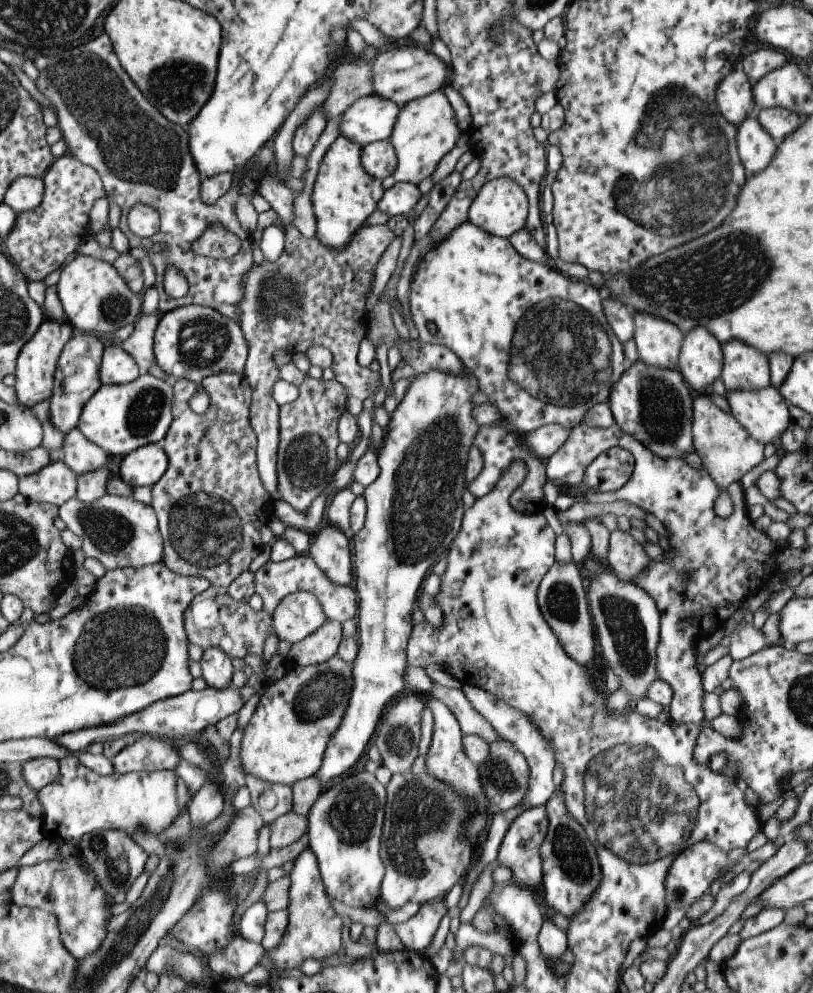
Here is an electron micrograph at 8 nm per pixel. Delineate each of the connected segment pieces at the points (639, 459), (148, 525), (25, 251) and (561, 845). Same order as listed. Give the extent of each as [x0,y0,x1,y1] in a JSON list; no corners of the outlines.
[[546,422,782,725],[58,493,164,570],[4,152,104,281],[540,785,602,918]]

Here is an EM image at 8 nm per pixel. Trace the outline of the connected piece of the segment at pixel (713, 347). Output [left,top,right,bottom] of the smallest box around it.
[677,328,723,395]

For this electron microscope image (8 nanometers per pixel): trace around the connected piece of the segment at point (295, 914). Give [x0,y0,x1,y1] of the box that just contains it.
[268,846,343,972]

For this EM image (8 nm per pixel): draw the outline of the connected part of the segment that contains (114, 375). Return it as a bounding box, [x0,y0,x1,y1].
[100,345,140,385]

